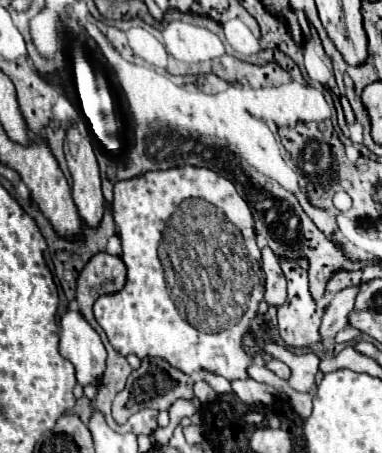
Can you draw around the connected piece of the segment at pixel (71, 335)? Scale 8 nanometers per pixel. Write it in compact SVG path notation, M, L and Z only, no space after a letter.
M67 311L61 317L61 355L69 359L77 371L77 381L85 385L99 385L105 371L105 347L101 337L77 311Z

